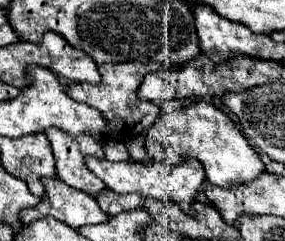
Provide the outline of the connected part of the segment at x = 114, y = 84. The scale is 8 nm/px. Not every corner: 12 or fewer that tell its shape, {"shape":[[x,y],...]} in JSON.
{"shape":[[142,63],[98,65],[100,83],[66,93],[98,109],[110,135],[146,131],[160,115],[136,95]]}

